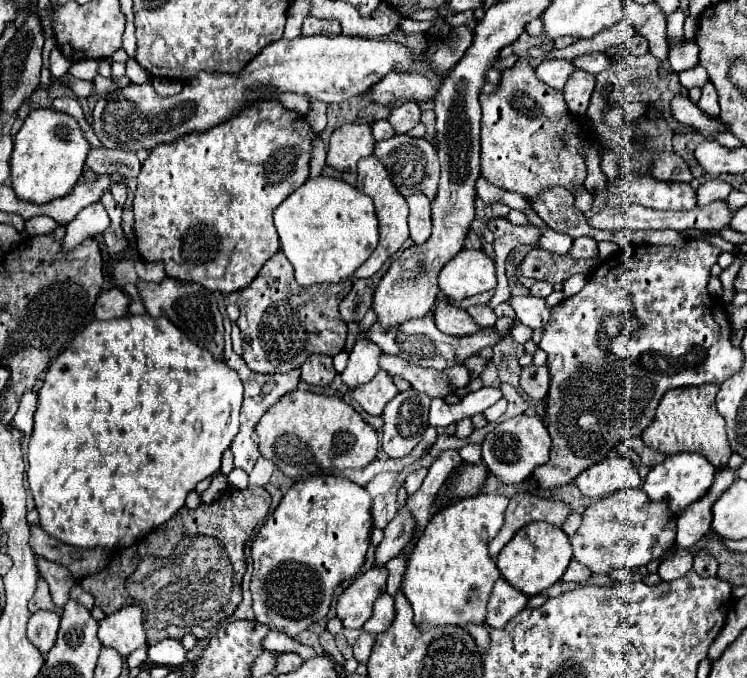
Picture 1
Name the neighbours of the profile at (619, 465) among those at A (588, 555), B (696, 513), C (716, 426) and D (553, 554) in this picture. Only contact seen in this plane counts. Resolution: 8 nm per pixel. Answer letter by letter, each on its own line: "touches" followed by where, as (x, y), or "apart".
A: touches (615, 491)
B: apart
C: apart
D: apart

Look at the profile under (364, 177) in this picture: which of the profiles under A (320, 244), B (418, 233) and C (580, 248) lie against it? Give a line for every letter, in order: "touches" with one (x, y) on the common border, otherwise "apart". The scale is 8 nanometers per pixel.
A: touches (378, 227)
B: touches (407, 218)
C: apart

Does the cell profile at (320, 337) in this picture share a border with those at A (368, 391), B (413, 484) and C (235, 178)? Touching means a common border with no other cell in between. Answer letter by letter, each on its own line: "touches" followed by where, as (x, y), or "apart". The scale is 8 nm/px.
A: apart
B: apart
C: touches (259, 270)

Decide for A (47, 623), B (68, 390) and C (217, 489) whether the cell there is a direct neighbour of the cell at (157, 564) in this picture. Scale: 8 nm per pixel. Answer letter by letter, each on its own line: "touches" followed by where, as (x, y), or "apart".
A: apart
B: touches (149, 533)
C: touches (217, 499)

